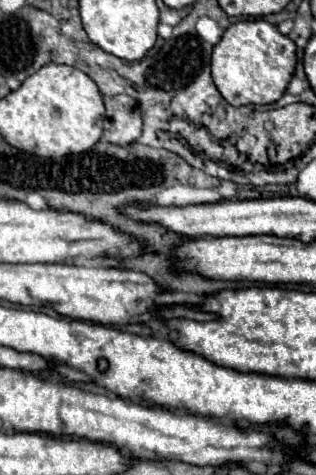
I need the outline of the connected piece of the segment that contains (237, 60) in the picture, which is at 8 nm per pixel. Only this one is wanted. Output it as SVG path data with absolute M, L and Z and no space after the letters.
M266 20L230 24L212 50L212 78L218 92L232 104L272 104L284 92L296 68L296 44Z

